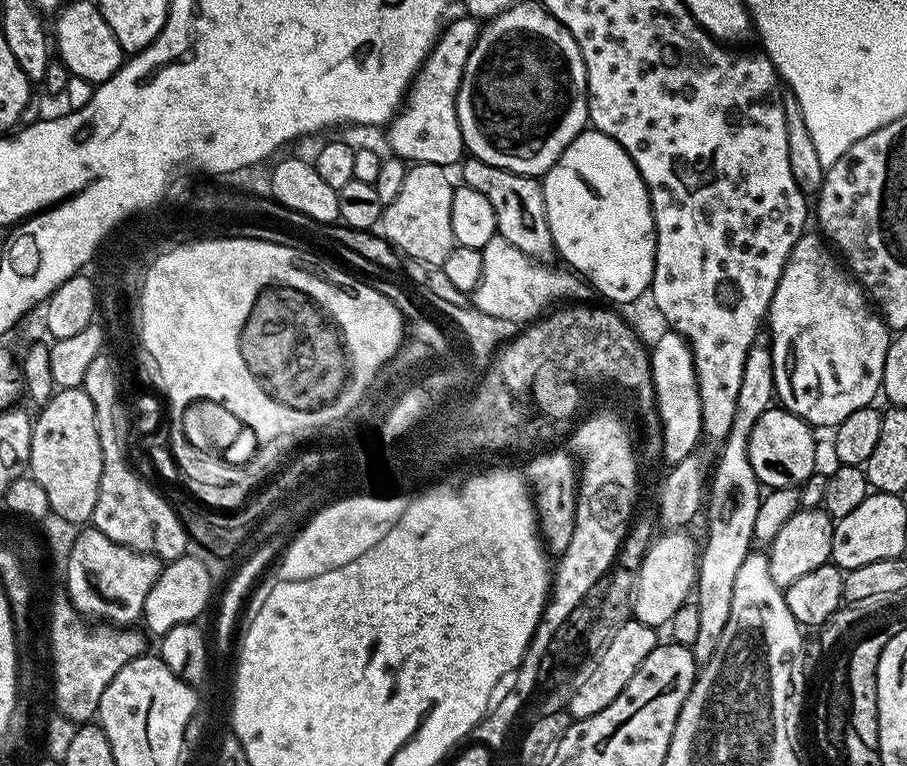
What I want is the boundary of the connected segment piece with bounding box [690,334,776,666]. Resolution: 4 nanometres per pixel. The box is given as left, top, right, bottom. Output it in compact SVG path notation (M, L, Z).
M767 335L757 336L746 354L746 366L742 366L742 387L738 390L738 402L734 406L734 422L730 426L730 434L723 440L720 457L716 460L716 469L711 469L710 479L706 484L706 516L708 512L708 537L698 552L696 566L696 587L694 603L698 606L698 635L691 644L691 650L697 665L705 662L718 650L718 638L722 638L722 630L726 630L726 621L730 619L730 601L734 599L734 577L742 562L746 562L748 553L754 548L754 522L758 515L758 506L762 495L762 485L754 474L754 466L748 461L748 439L754 422L762 418L762 414L773 407L776 387L774 386L774 366L772 365L772 345Z

